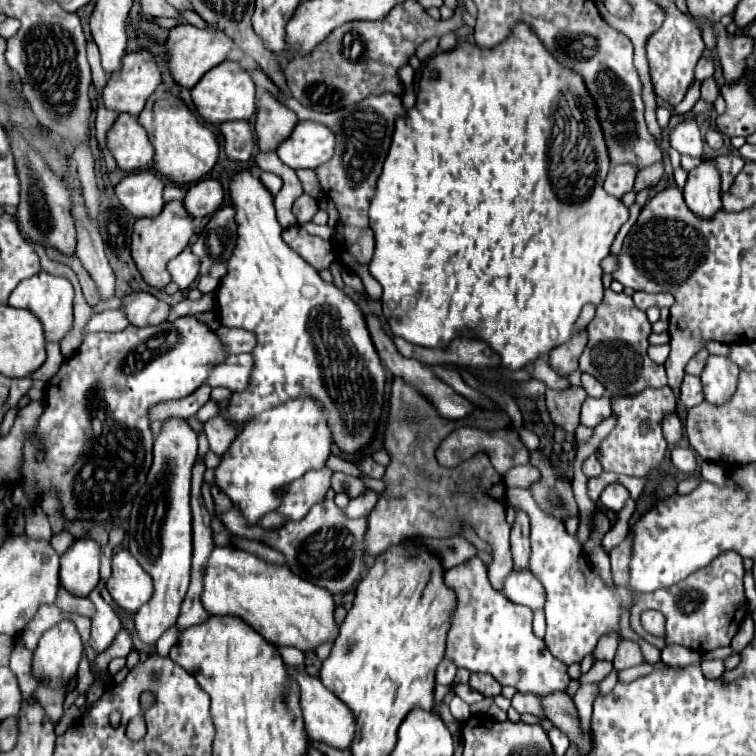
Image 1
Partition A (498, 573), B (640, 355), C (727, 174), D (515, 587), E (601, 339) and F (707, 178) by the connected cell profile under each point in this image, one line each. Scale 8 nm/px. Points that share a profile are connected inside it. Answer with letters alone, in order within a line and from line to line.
A
B E
C
D
F

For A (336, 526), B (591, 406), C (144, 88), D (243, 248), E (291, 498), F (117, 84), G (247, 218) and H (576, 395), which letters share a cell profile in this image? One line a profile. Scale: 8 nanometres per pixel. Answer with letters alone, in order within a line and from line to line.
A
B
C F
D G
E
H

